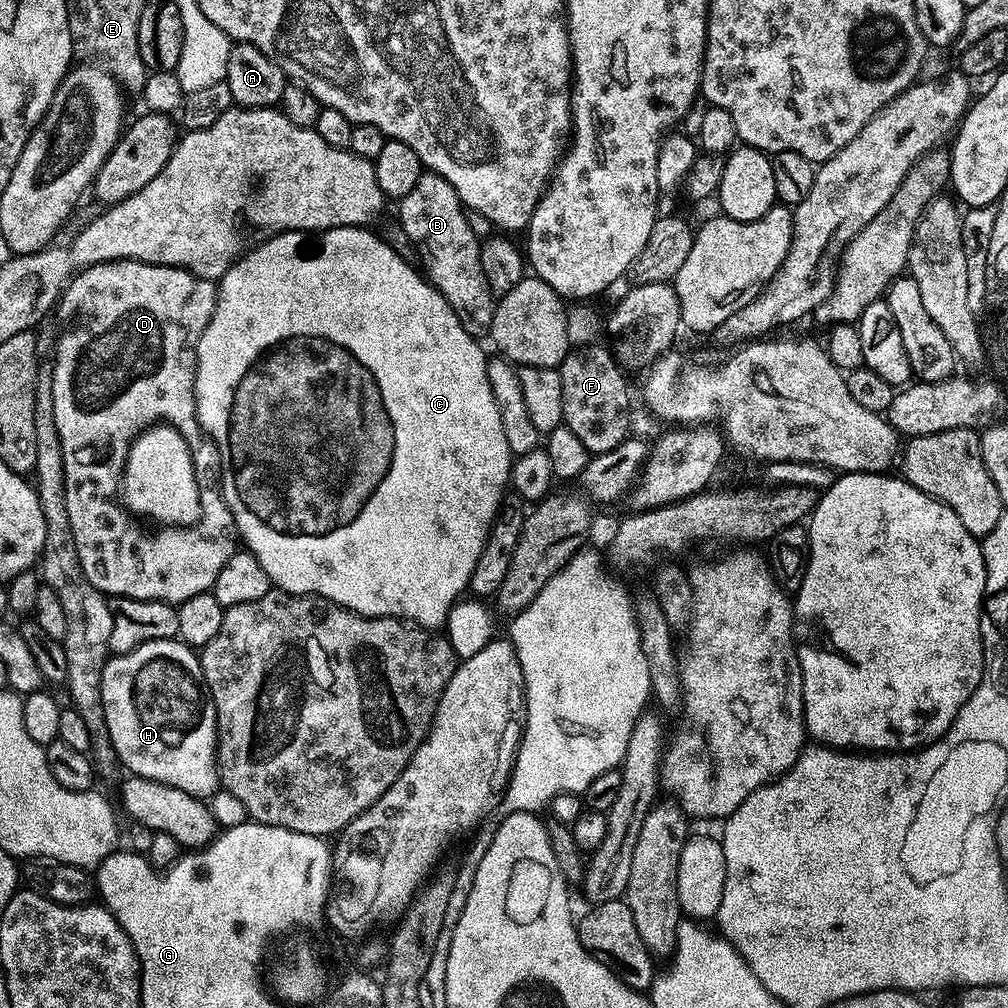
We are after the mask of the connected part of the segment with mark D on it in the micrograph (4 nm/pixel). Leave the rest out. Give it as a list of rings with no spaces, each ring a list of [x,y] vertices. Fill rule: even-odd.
[[[106,260],[98,264],[92,264],[89,268],[77,271],[68,281],[68,287],[64,289],[58,301],[58,313],[65,320],[64,329],[54,344],[56,352],[56,364],[52,369],[52,393],[54,394],[54,422],[58,426],[58,438],[62,442],[62,462],[64,463],[64,477],[66,478],[66,510],[70,514],[70,530],[74,530],[74,546],[78,550],[78,562],[86,574],[86,578],[105,596],[125,596],[135,600],[161,600],[163,604],[179,606],[194,594],[211,592],[214,586],[214,578],[218,578],[218,570],[230,562],[230,558],[238,551],[238,533],[236,523],[228,509],[228,503],[224,501],[221,489],[215,488],[213,492],[204,492],[204,524],[200,528],[192,528],[192,532],[160,532],[156,540],[152,536],[140,536],[124,515],[129,509],[117,503],[117,495],[121,491],[123,477],[121,471],[124,468],[128,451],[137,443],[136,436],[143,434],[147,428],[155,424],[169,424],[171,431],[177,432],[193,446],[196,446],[196,468],[200,468],[200,484],[218,484],[218,468],[215,463],[210,464],[207,448],[203,445],[206,437],[196,417],[196,347],[210,322],[210,318],[216,309],[217,285],[213,281],[195,276],[185,268],[171,268],[161,264],[144,264],[140,260]]]

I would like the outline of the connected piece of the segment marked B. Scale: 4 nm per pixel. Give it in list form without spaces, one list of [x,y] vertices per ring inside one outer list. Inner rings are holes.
[[[427,170],[421,171],[414,190],[410,190],[410,194],[406,194],[398,201],[398,208],[400,208],[398,223],[406,230],[410,242],[415,248],[419,263],[424,263],[423,271],[426,273],[427,279],[444,295],[446,302],[450,302],[453,310],[461,316],[460,321],[466,334],[477,338],[483,337],[483,332],[485,335],[491,329],[496,300],[487,284],[486,275],[482,272],[481,237],[476,237],[476,232],[472,229],[471,222],[468,221],[469,213],[460,203],[454,186],[450,186],[450,182],[446,182],[446,178],[442,178],[438,174]]]

